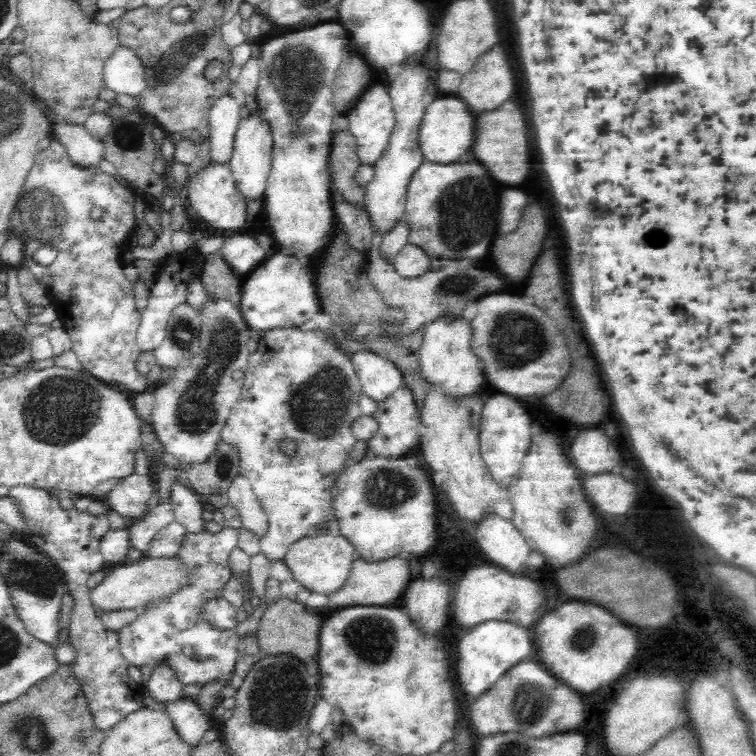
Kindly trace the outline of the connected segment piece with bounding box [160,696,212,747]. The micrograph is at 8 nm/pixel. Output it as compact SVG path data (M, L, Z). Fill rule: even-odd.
M184 696L174 702L160 702L164 712L171 718L180 738L195 747L212 726L212 721L203 713L197 701Z

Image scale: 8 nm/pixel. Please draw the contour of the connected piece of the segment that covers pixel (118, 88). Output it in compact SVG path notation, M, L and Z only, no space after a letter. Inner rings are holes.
M122 44L104 63L103 79L108 89L137 98L147 87L145 68L140 57Z

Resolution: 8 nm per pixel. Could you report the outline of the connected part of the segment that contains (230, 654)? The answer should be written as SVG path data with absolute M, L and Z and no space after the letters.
M226 526L217 534L207 530L186 532L176 557L188 568L187 584L172 596L152 601L150 608L140 613L136 620L116 630L120 652L130 665L156 667L164 662L184 685L200 684L203 687L210 680L230 680L238 658L238 635L235 630L218 629L206 623L203 608L207 601L219 598L222 586L233 574L229 556L238 547L237 536L237 529Z

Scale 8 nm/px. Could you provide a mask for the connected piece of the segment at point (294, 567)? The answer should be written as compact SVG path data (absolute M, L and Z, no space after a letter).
M331 531L313 537L308 535L300 537L300 540L291 544L284 559L293 578L302 587L308 588L311 592L328 596L346 582L355 558L353 544L345 536Z

